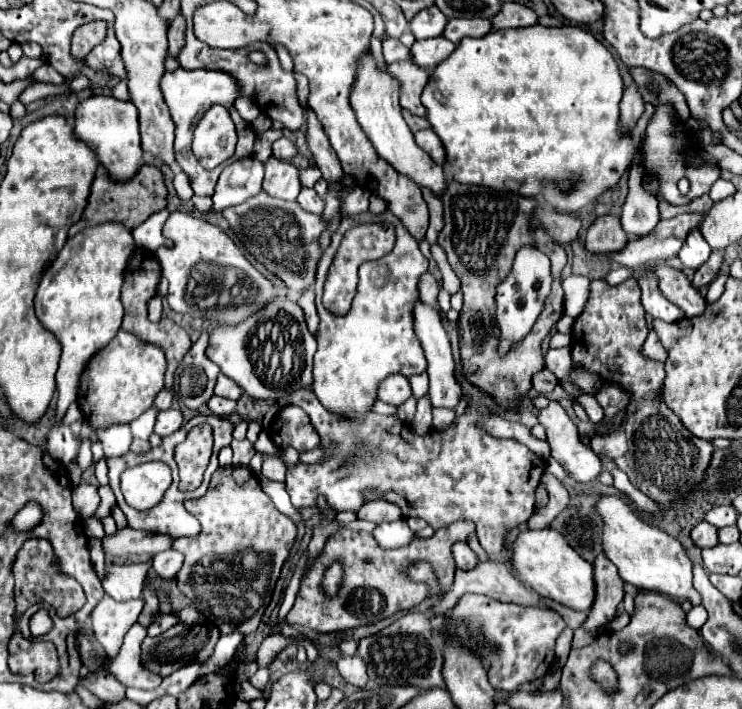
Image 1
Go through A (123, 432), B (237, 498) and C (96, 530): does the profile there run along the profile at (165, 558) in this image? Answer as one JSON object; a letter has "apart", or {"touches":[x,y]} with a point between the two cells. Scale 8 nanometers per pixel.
{"A":"apart","B":{"touches":[183,560]},"C":"apart"}

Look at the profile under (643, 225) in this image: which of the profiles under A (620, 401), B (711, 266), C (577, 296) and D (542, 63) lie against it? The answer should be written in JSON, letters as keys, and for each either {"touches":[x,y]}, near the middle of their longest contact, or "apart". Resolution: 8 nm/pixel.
{"A":"apart","B":"apart","C":"apart","D":{"touches":[632,161]}}

